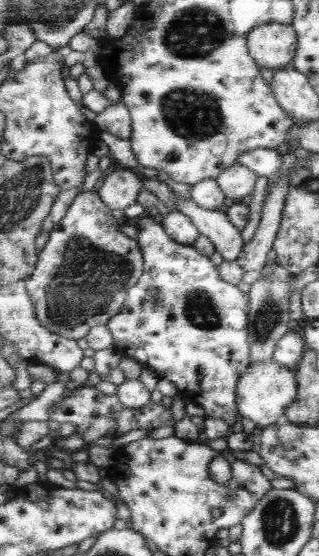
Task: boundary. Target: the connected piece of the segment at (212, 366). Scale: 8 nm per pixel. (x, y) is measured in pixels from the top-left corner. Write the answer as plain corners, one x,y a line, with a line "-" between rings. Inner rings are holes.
146,214
135,219
132,224
139,231
137,234
137,241
142,247
143,257
145,258
145,269
141,279
137,282
136,286
133,286
128,293
127,300
124,303
120,314
116,314
112,317
110,322
107,324
112,332
115,339
115,347
123,353
124,357
134,358
138,364
143,368
150,368
158,378
165,378
173,383
179,392
179,396
186,399
187,402
192,402
196,405
201,406
205,409
205,416
212,418
223,418
230,426
234,422
240,420
241,412
238,407
238,384
240,377
244,376
247,372
248,367
251,365
251,328
250,328
250,310
251,310
251,299
249,293
244,293
236,283
228,282
220,274
219,267
210,260
208,256
202,254
194,246
186,246
184,243
174,241
171,236
167,233
164,225
161,221
154,220
154,217
150,217
-
151,286
157,286
159,288
159,301
155,303
151,299
149,288

